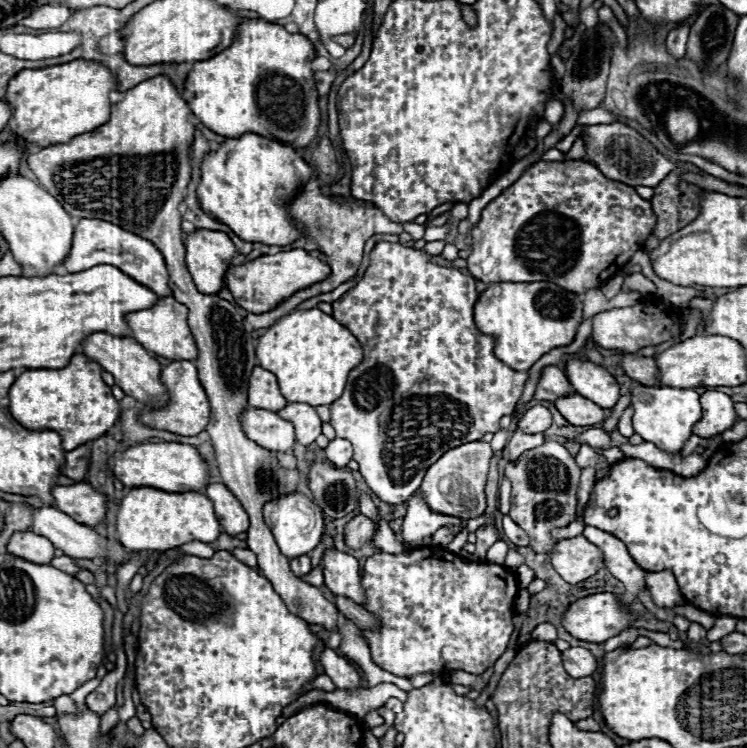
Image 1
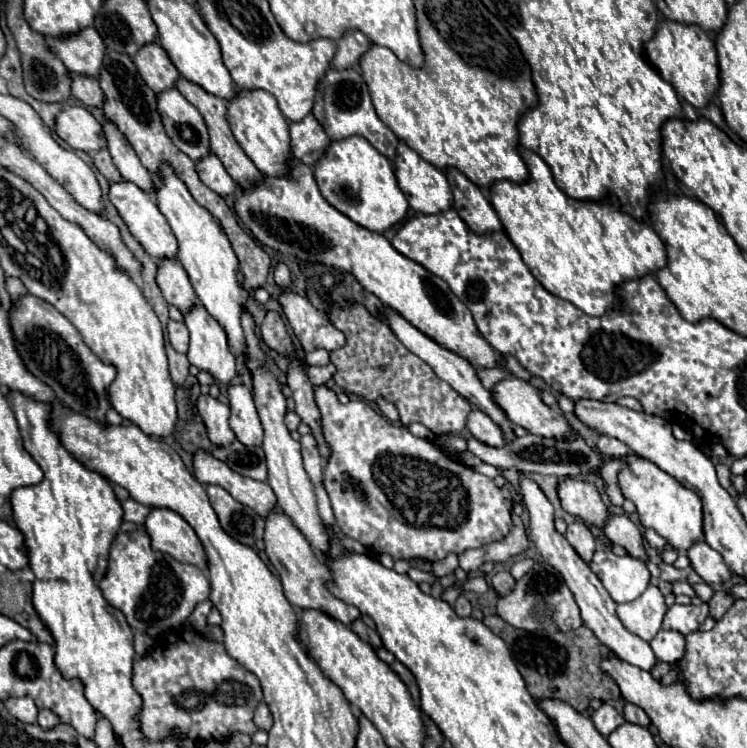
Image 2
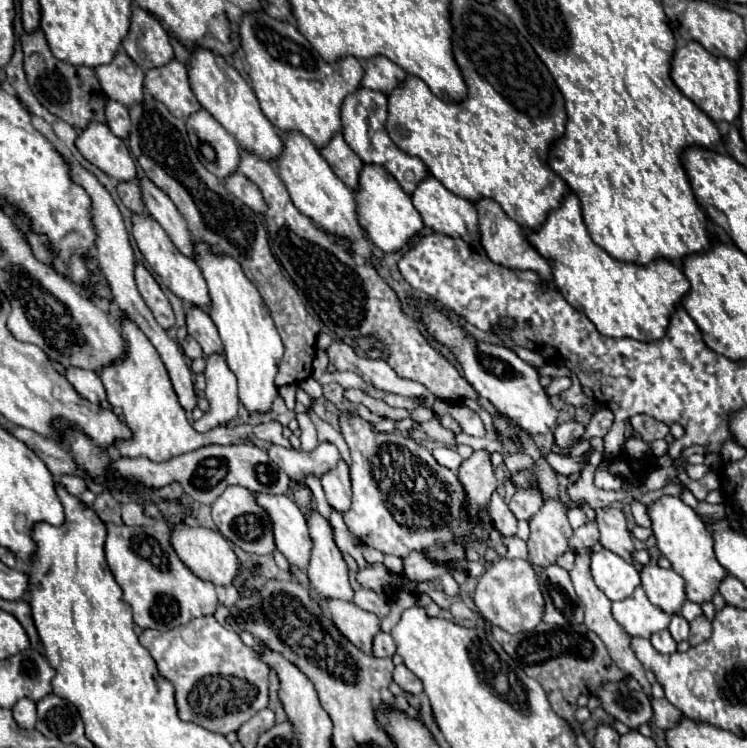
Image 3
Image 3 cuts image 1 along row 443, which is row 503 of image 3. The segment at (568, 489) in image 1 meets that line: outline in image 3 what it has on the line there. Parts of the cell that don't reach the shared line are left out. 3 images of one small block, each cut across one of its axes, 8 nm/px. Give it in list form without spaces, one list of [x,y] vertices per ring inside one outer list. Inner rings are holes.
[[[548,500],[536,516],[530,520],[530,562],[554,564],[556,558],[568,552],[568,538],[572,528],[566,518],[566,510],[558,500]]]

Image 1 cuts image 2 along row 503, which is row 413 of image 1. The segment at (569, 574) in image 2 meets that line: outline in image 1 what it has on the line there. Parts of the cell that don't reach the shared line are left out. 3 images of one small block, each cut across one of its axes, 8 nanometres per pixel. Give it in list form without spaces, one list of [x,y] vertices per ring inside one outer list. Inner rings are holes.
[[[532,406],[528,408],[520,420],[518,420],[518,430],[524,434],[540,434],[548,430],[552,424],[552,416],[544,406]]]

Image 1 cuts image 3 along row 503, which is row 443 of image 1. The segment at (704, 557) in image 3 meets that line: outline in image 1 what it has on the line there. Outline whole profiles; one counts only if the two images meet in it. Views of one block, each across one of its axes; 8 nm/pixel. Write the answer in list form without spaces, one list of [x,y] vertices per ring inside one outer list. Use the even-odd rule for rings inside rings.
[[[640,384],[630,394],[630,408],[634,408],[632,428],[646,442],[652,442],[666,452],[678,452],[682,450],[684,442],[692,436],[692,426],[700,420],[702,410],[698,398],[700,394],[696,394],[692,388],[648,388]]]

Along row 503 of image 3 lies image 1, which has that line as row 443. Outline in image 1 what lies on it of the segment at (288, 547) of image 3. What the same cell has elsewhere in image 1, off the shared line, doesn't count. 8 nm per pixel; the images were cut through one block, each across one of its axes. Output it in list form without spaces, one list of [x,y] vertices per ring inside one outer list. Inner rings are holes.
[[[246,408],[240,414],[240,426],[250,440],[266,450],[292,450],[296,444],[294,426],[270,410]]]

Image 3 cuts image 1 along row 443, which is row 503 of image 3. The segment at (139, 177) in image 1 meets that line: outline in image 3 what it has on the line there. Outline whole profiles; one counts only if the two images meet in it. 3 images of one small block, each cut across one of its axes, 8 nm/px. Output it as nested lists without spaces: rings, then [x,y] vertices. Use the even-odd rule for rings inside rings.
[[[232,486],[226,488],[216,502],[212,504],[212,518],[214,524],[218,526],[220,534],[230,540],[232,544],[236,544],[238,548],[252,552],[252,554],[270,554],[274,552],[274,538],[272,538],[272,524],[268,514],[254,502],[252,494],[246,488],[240,486]]]

